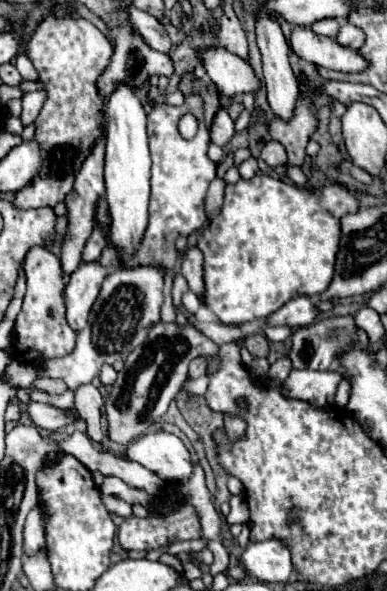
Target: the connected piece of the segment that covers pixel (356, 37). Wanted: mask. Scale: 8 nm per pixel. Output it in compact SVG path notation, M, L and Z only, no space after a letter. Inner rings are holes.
M342 22L340 32L336 34L334 40L336 40L340 46L346 46L346 48L358 50L358 48L362 46L362 42L364 42L364 32L362 32L360 28L348 24L348 22Z

